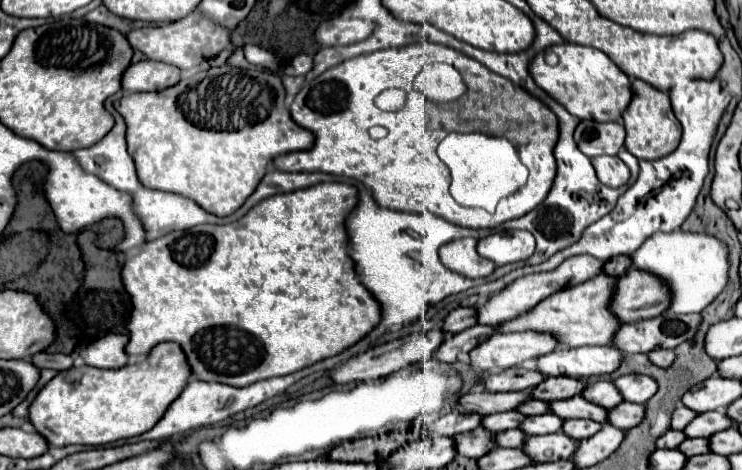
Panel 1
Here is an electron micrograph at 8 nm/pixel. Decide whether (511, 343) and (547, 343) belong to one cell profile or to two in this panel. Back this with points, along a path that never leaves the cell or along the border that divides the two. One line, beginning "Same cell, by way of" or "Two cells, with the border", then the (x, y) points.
Same cell, by way of (529, 343)

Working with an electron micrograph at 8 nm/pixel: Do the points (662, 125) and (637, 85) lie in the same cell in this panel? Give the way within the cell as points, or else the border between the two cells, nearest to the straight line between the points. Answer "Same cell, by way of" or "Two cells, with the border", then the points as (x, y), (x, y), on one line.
Same cell, by way of (651, 102)

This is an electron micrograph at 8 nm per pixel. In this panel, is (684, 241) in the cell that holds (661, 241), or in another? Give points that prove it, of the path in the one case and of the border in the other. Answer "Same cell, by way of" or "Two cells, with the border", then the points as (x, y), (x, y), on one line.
Same cell, by way of (673, 241)

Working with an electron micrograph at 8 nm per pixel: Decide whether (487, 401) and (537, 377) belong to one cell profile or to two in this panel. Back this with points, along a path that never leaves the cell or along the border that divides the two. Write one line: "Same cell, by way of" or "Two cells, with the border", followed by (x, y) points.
Two cells, with the border (486, 391), (495, 393), (524, 390), (530, 391)

